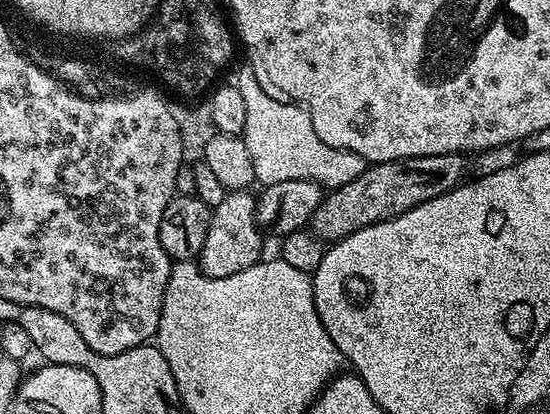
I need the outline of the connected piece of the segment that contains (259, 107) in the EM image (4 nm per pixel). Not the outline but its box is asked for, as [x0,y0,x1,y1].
[234,62,366,190]

